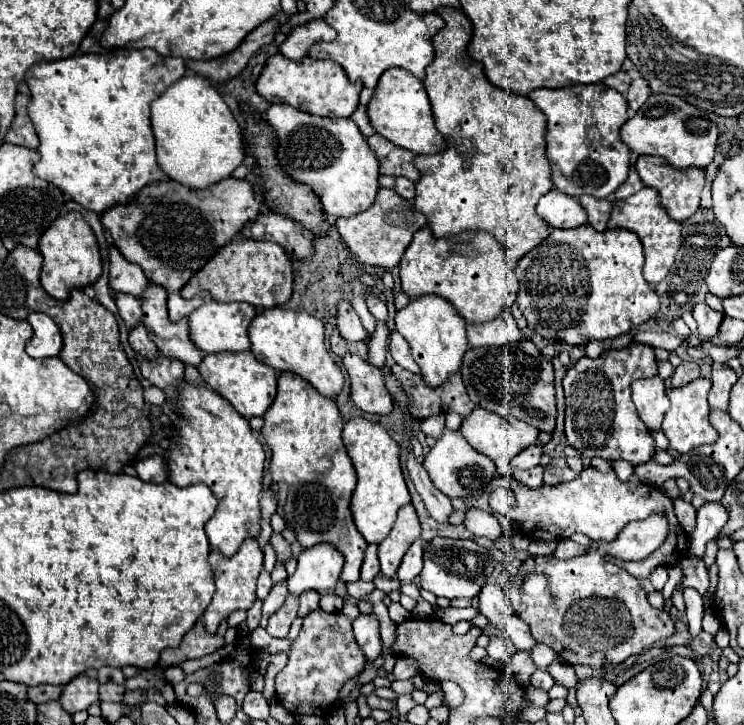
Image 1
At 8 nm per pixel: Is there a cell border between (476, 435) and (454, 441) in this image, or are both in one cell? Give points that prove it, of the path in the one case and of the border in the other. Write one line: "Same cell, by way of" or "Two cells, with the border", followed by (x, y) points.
Two cells, with the border (460, 430), (474, 450), (480, 451), (480, 454), (488, 456), (494, 462), (497, 468), (497, 475)

